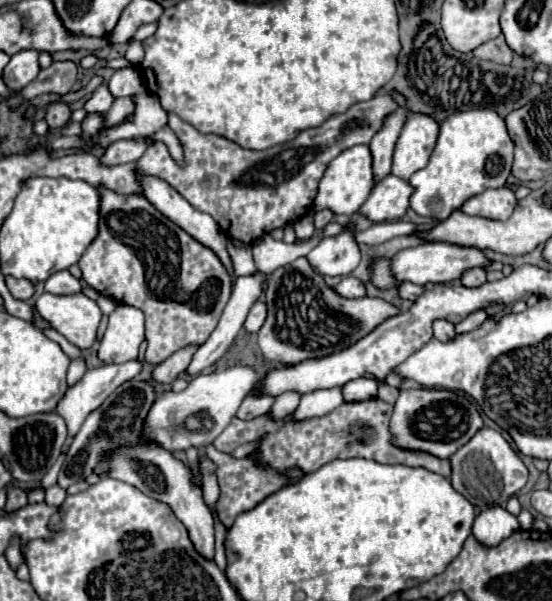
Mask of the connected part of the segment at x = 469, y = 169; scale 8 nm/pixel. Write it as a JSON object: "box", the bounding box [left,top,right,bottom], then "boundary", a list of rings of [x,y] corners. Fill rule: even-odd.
{"box":[408,109,514,219],"boundary":[[[468,109],[446,117],[428,165],[416,171],[408,183],[414,187],[410,207],[422,217],[446,219],[460,205],[488,187],[504,187],[512,169],[514,143],[504,119],[490,109]]]}

